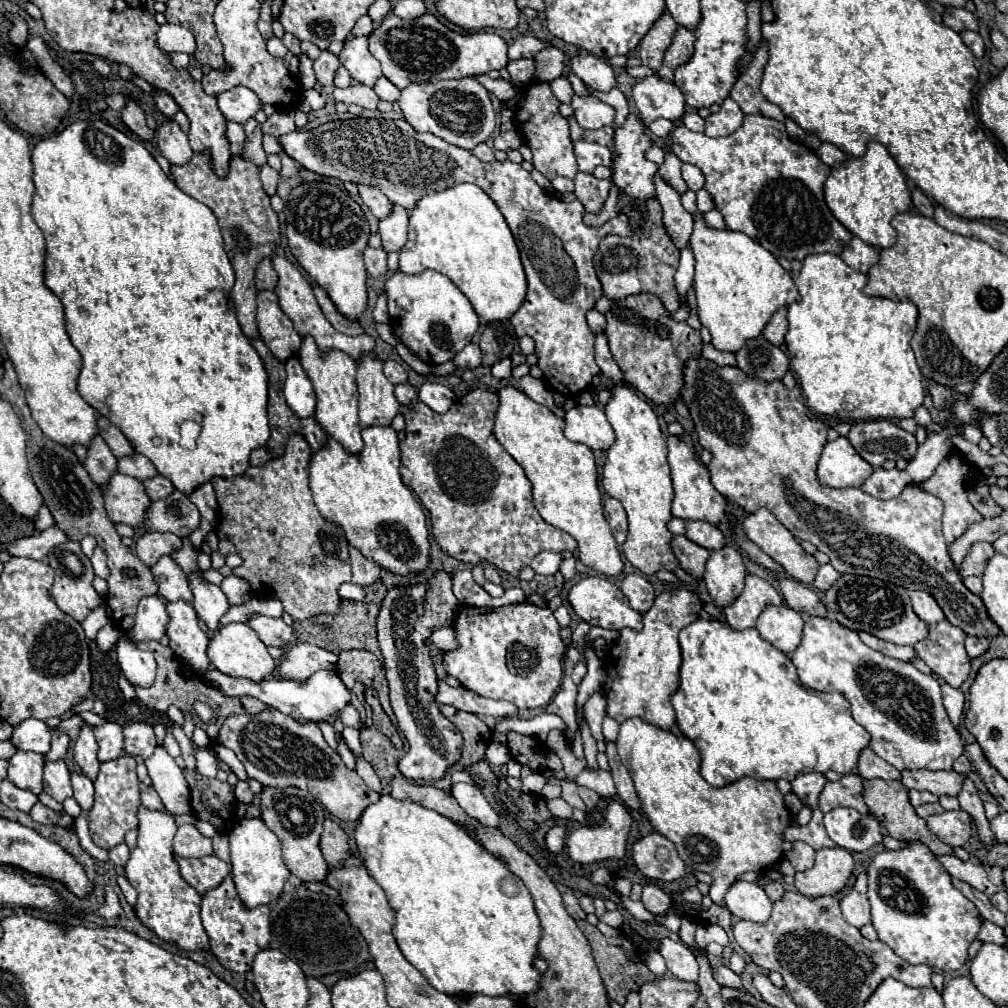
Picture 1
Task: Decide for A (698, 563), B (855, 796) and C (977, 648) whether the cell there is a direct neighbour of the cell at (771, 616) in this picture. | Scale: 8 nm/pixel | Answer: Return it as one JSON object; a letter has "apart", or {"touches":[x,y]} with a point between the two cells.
{"A":"apart","B":"apart","C":"apart"}

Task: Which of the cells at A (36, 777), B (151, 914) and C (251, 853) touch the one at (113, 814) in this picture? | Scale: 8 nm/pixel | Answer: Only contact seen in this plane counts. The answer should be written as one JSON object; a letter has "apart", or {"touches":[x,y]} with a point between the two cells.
{"A":"apart","B":{"touches":[137,816]},"C":"apart"}

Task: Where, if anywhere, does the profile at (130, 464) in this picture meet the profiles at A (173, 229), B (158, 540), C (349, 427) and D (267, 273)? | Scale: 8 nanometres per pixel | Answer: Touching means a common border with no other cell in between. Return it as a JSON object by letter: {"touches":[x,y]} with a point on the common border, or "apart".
{"A":{"touches":[148,460]},"B":"apart","C":"apart","D":"apart"}

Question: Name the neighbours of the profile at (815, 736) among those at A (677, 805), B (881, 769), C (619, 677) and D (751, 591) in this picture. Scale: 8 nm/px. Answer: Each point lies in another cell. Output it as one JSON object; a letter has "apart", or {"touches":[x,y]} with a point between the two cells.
{"A":{"touches":[725,784]},"B":{"touches":[858,757]},"C":{"touches":[680,667]},"D":{"touches":[736,629]}}

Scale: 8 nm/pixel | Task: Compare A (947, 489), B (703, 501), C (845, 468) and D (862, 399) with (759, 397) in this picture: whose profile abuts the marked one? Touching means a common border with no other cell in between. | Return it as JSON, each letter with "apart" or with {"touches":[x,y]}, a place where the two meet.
{"A":{"touches":[942,511]},"B":{"touches":[716,488]},"C":{"touches":[823,484]},"D":{"touches":[804,398]}}

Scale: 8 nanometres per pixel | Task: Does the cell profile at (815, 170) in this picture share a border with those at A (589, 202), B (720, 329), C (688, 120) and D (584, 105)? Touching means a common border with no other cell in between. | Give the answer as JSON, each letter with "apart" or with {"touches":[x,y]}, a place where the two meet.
{"A":"apart","B":{"touches":[754,240]},"C":{"touches":[689,128]},"D":"apart"}

